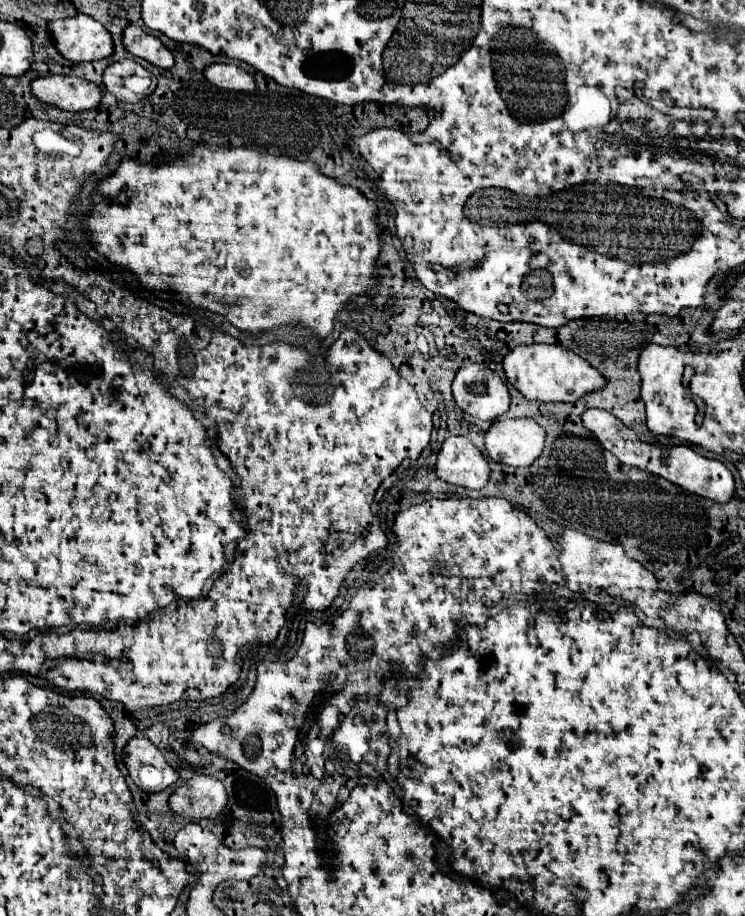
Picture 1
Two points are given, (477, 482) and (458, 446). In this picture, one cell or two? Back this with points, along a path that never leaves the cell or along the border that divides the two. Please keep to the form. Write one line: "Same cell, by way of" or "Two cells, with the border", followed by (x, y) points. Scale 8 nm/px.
Same cell, by way of (483, 479)

